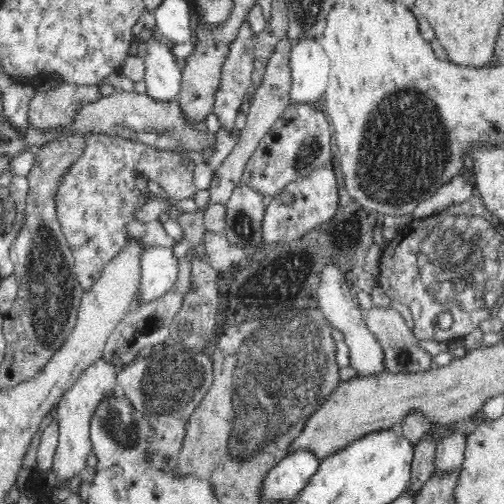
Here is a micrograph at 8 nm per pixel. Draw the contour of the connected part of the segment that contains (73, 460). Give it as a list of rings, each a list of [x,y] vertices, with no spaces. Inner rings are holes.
[[[100,358],[92,364],[88,364],[80,374],[78,381],[58,400],[56,417],[59,426],[58,447],[54,453],[53,464],[46,472],[40,472],[47,486],[58,487],[65,484],[74,476],[81,476],[82,470],[88,468],[87,459],[92,455],[92,443],[90,442],[90,416],[96,410],[98,402],[114,392],[117,374],[112,364],[104,358]]]

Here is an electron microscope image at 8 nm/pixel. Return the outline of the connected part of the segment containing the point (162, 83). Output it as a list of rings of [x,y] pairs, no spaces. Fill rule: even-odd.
[[[153,31],[144,42],[146,46],[145,75],[147,93],[156,100],[177,98],[181,89],[182,71],[176,65],[176,57],[170,47],[160,42]]]

